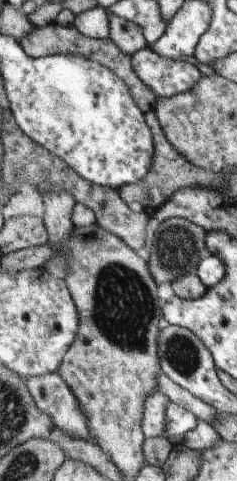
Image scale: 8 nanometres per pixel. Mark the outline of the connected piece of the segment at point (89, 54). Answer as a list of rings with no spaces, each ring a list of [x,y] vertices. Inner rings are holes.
[[[53,21],[45,27],[35,27],[33,33],[29,33],[27,37],[21,39],[20,44],[27,52],[27,55],[30,55],[33,59],[50,55],[76,55],[93,59],[93,61],[97,61],[97,63],[102,63],[107,69],[114,71],[114,75],[118,75],[119,79],[123,80],[123,83],[127,85],[127,89],[130,91],[131,97],[133,97],[135,103],[137,103],[143,113],[154,111],[154,104],[156,103],[155,95],[153,95],[151,89],[133,73],[131,56],[123,55],[123,53],[117,49],[117,45],[113,45],[111,39],[98,40],[85,37],[85,35],[79,33],[73,25],[70,24],[69,27],[63,27],[63,25],[59,25],[59,23]]]

